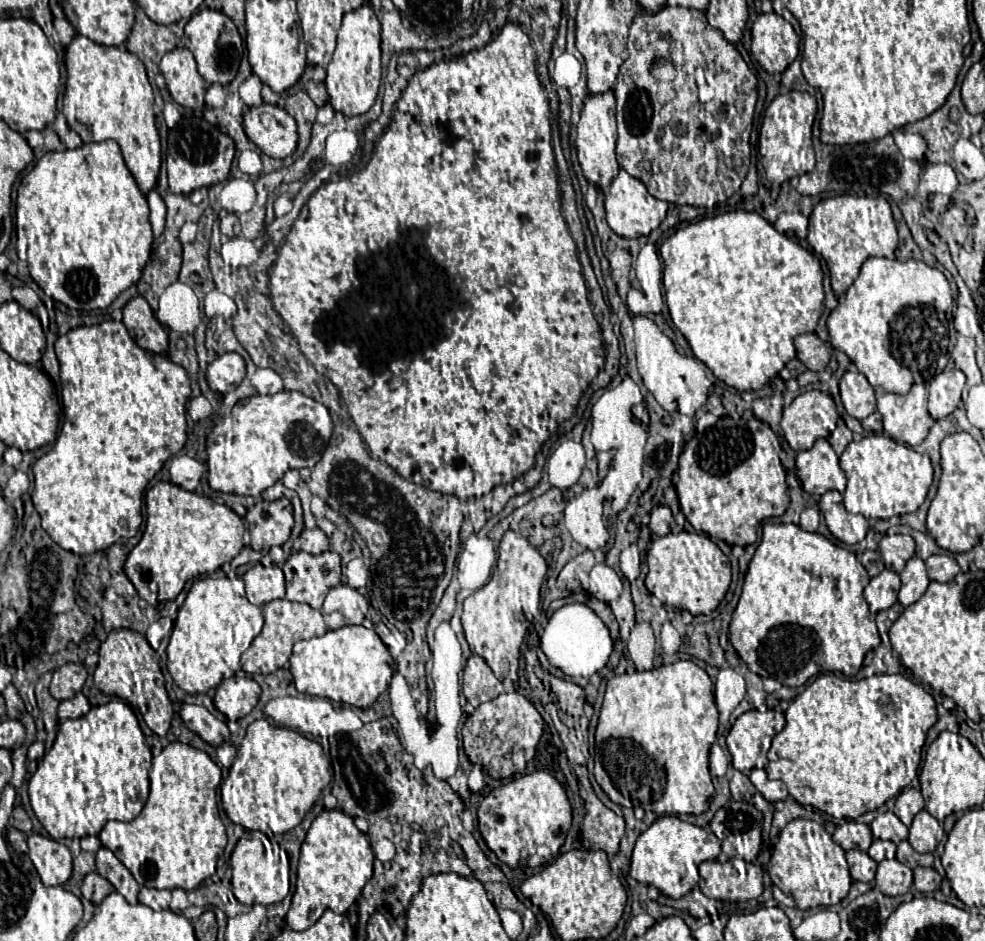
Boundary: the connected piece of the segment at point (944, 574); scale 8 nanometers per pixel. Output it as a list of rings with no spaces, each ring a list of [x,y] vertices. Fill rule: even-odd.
[[[932,555],[932,557],[928,557],[926,567],[928,567],[928,577],[932,581],[940,581],[940,583],[952,581],[952,577],[956,577],[956,573],[960,571],[956,559],[948,557],[948,555]]]

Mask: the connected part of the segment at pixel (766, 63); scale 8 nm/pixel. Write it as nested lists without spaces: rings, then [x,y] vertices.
[[[758,15],[752,25],[752,55],[766,73],[782,73],[799,52],[800,37],[784,17]]]

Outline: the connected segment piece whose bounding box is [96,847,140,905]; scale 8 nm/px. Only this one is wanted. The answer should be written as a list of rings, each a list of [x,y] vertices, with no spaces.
[[[100,847],[98,853],[96,853],[96,871],[108,879],[114,889],[124,895],[124,899],[130,903],[130,905],[136,905],[138,903],[138,883],[134,881],[132,873],[116,859],[116,855],[112,851],[108,851],[106,847]]]

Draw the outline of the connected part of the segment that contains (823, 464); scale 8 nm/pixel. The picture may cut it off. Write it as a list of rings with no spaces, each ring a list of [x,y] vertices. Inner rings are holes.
[[[818,439],[812,449],[800,451],[795,460],[796,475],[810,495],[824,495],[826,491],[844,493],[846,475],[838,465],[838,455],[826,439]]]

